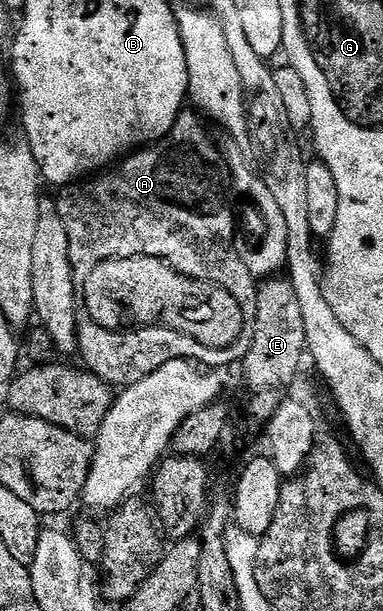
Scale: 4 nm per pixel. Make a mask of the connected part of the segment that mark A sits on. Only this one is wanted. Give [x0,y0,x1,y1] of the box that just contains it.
[56,111,259,390]

